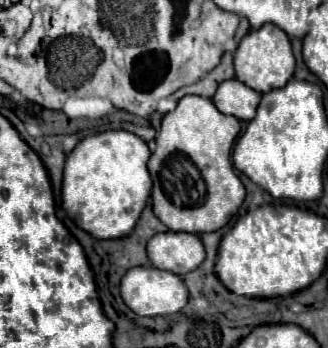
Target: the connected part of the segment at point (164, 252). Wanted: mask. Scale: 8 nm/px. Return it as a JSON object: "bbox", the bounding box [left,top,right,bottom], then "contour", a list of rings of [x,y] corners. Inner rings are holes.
{"bbox":[147,231,205,275],"contour":[[[165,231],[149,239],[147,255],[157,269],[185,275],[203,263],[205,247],[199,235],[185,231]]]}

